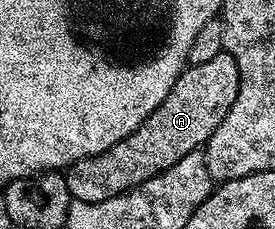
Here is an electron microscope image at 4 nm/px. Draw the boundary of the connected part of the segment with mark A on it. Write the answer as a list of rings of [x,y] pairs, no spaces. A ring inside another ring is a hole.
[[[222,50],[210,61],[185,67],[178,81],[174,81],[174,89],[170,89],[166,101],[162,101],[162,105],[158,105],[158,109],[154,109],[154,113],[150,113],[150,117],[146,117],[146,121],[142,121],[142,125],[138,125],[138,129],[134,129],[130,137],[122,137],[118,145],[110,145],[110,149],[82,161],[74,161],[68,166],[63,176],[73,200],[78,203],[101,203],[110,197],[118,197],[142,185],[142,181],[150,181],[150,177],[170,169],[170,165],[182,161],[186,153],[200,151],[214,133],[214,129],[222,125],[222,117],[230,113],[230,105],[234,105],[234,97],[238,97],[239,84],[238,65],[226,50]]]

